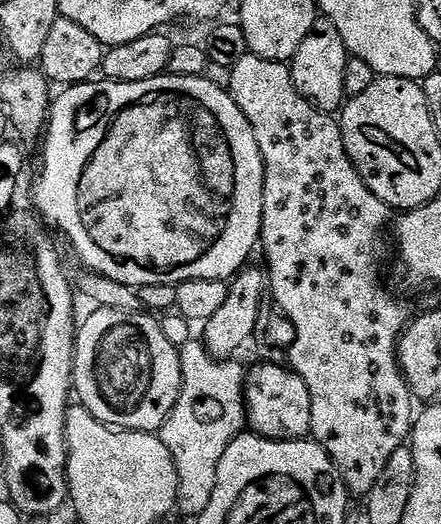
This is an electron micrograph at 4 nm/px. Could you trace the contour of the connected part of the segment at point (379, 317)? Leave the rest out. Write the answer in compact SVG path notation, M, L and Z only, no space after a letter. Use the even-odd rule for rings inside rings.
M252 54L245 56L243 62L239 62L232 69L231 84L227 89L230 96L233 97L233 101L239 106L239 110L243 110L243 114L247 118L247 122L253 127L253 133L255 134L255 142L259 142L259 150L263 154L263 162L265 163L265 193L263 194L263 222L261 223L261 239L259 241L260 247L265 247L265 260L269 263L267 267L267 280L271 285L271 296L275 301L276 307L284 313L284 316L289 319L295 326L295 338L292 345L287 349L287 355L289 355L289 361L287 361L288 367L301 376L303 382L307 384L307 389L310 391L311 402L311 436L316 440L318 444L324 446L327 450L327 454L341 469L345 477L345 486L349 489L350 493L354 497L361 496L361 498L368 497L369 491L375 486L375 482L379 482L379 474L383 474L383 470L387 466L387 462L391 462L391 454L395 454L395 450L399 450L410 439L415 423L415 411L413 412L413 404L415 405L415 397L413 392L409 389L409 384L405 380L405 375L401 373L401 361L399 359L399 345L401 342L401 336L404 334L405 329L409 327L411 323L411 315L409 316L409 308L401 300L396 300L387 289L381 288L381 263L385 260L385 227L390 227L391 209L388 204L384 204L381 199L375 194L371 194L371 190L363 182L363 178L357 173L356 166L351 162L351 158L347 154L345 149L345 143L343 142L343 134L341 133L341 125L330 113L323 112L321 109L315 107L310 100L306 100L305 97L299 94L299 90L295 86L293 81L293 74L288 63L279 60L264 60L258 56Z

